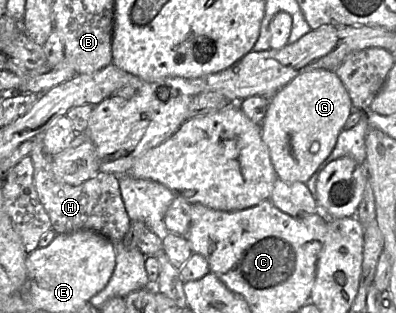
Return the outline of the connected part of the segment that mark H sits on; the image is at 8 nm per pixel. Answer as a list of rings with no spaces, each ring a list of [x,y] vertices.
[[[38,134],[31,139],[33,147],[29,157],[33,163],[34,187],[49,215],[51,229],[56,234],[92,230],[113,243],[121,241],[130,227],[130,218],[120,193],[119,176],[99,171],[94,177],[78,186],[63,183],[57,180],[53,173],[53,156],[47,152],[43,138],[44,134]]]

